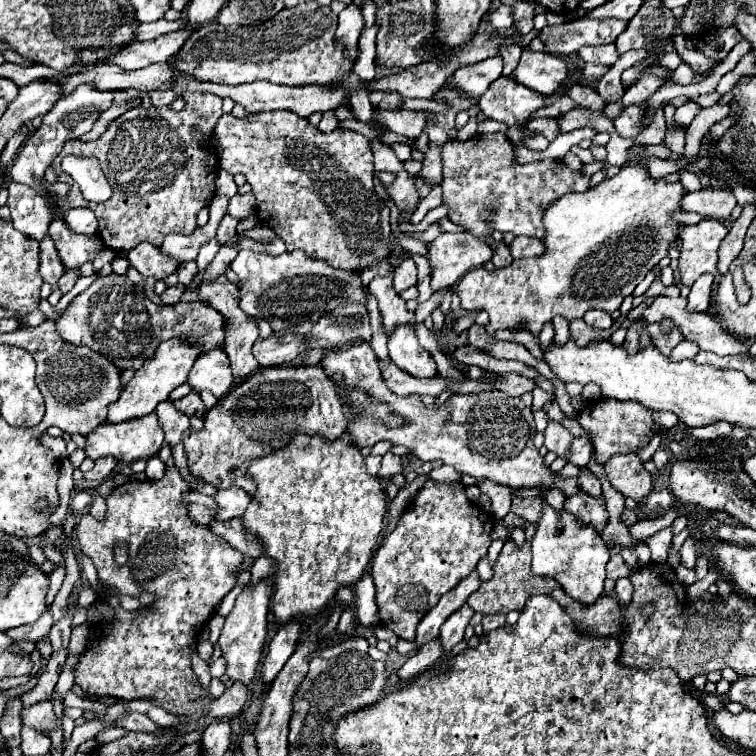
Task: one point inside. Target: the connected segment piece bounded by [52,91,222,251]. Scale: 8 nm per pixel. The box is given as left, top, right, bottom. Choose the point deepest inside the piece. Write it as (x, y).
(161, 176)

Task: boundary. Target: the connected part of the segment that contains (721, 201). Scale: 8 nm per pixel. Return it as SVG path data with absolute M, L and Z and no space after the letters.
M706 187L696 193L684 193L682 197L682 209L684 211L694 211L702 217L710 219L728 219L732 209L736 207L736 197L734 193L720 189L720 187Z

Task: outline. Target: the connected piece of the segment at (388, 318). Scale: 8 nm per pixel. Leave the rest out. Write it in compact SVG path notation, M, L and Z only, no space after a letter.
M392 273L384 275L384 277L374 277L368 285L368 291L376 295L378 299L378 307L382 313L382 323L384 323L384 331L390 333L396 325L404 325L410 323L414 325L414 313L408 313L404 299L398 297L398 293L392 287Z

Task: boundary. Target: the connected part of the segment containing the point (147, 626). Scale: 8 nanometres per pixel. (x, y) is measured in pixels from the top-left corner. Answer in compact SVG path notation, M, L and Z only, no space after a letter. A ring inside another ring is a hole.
M168 467L166 475L158 481L126 481L124 485L116 487L106 497L108 511L104 519L94 519L90 513L82 515L76 527L76 537L80 549L92 557L98 577L106 587L102 601L114 611L116 617L104 617L102 623L96 627L100 635L80 653L74 665L74 683L92 695L112 695L126 701L146 697L160 703L172 715L202 719L206 711L200 707L192 707L192 701L196 701L202 693L198 677L194 675L190 665L194 653L192 641L198 641L200 631L218 609L222 597L236 585L236 579L242 571L244 555L232 549L208 527L188 521L188 515L184 513L184 509L180 509L180 493L188 487L190 485L180 477L178 469ZM118 541L128 545L128 561L124 565L118 565L114 561L114 547ZM144 591L152 593L156 601L146 607L142 605L136 611L122 609L122 595L140 597Z

